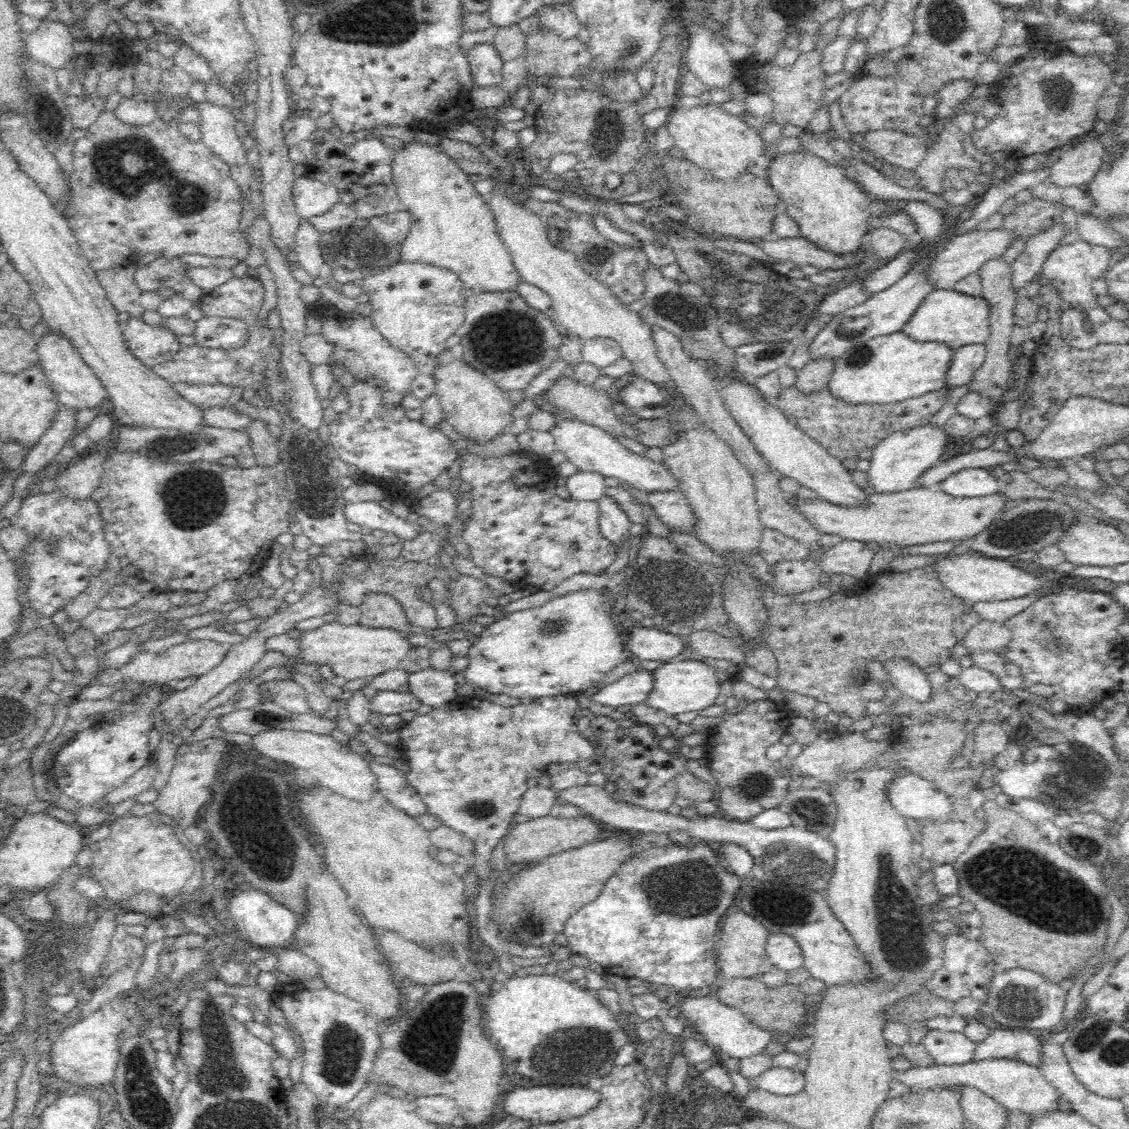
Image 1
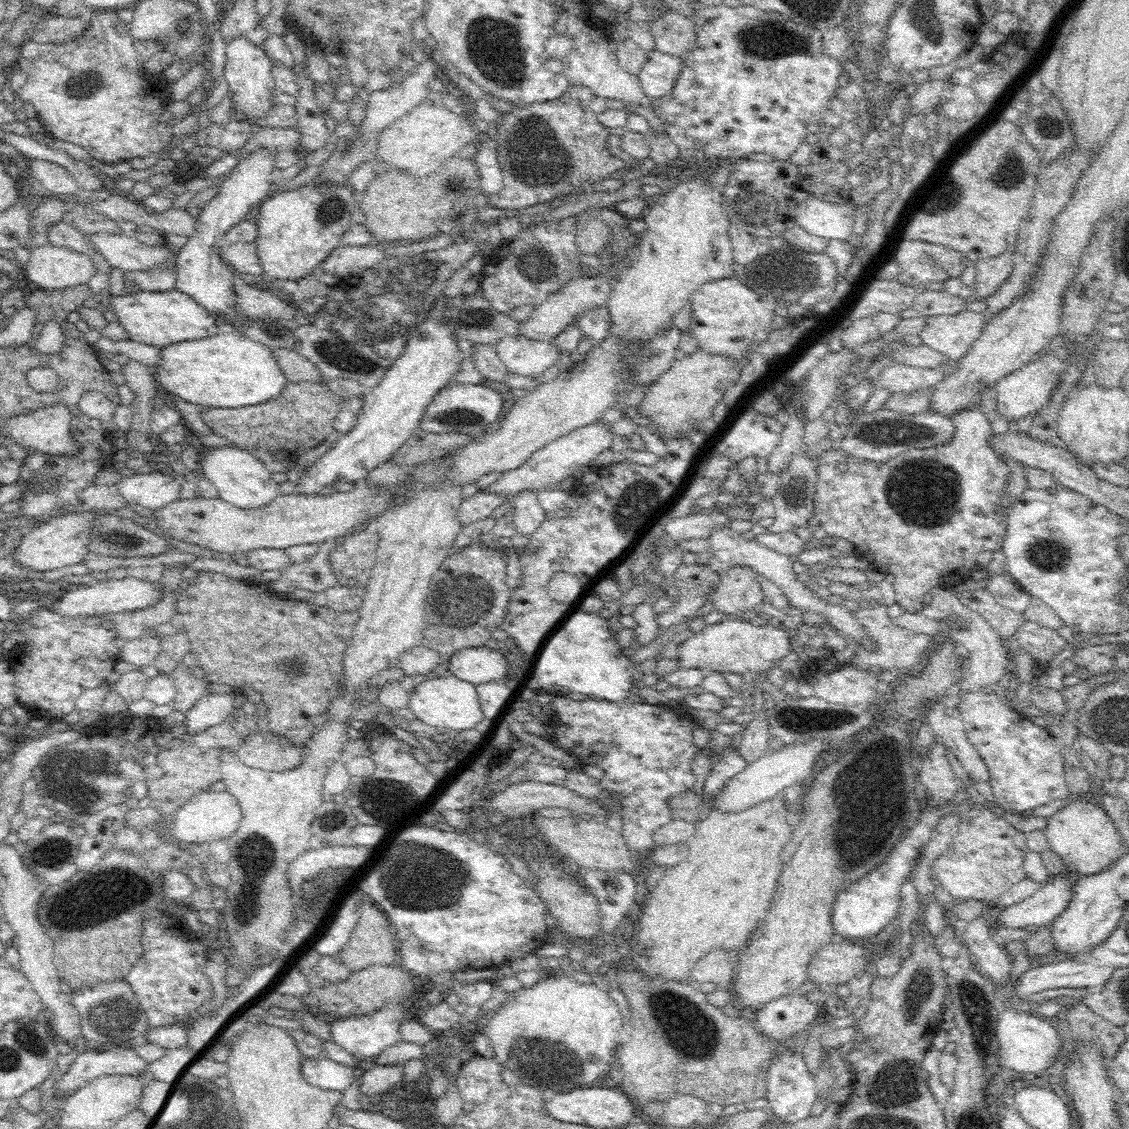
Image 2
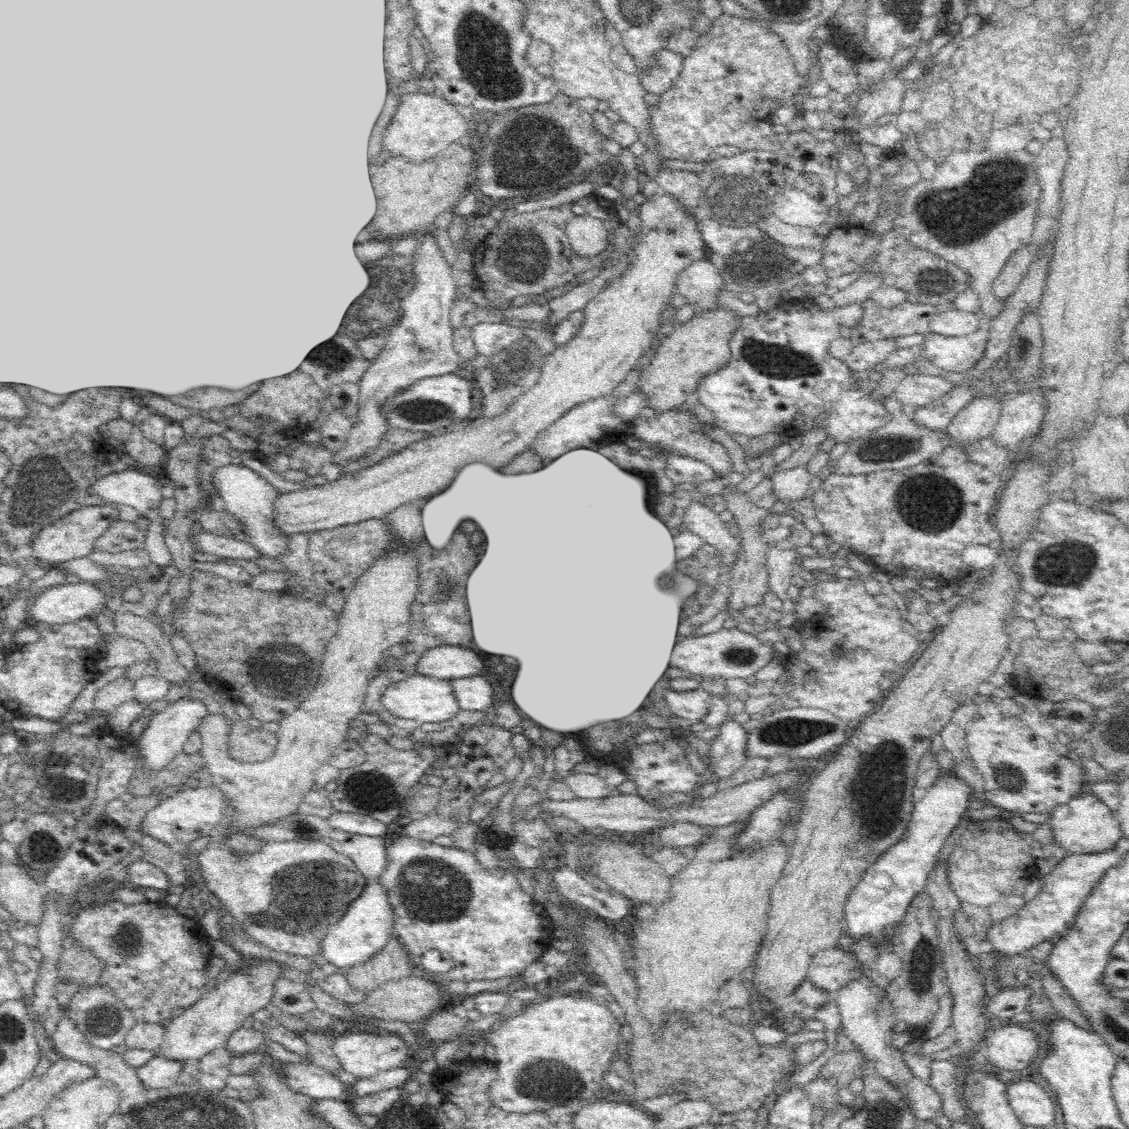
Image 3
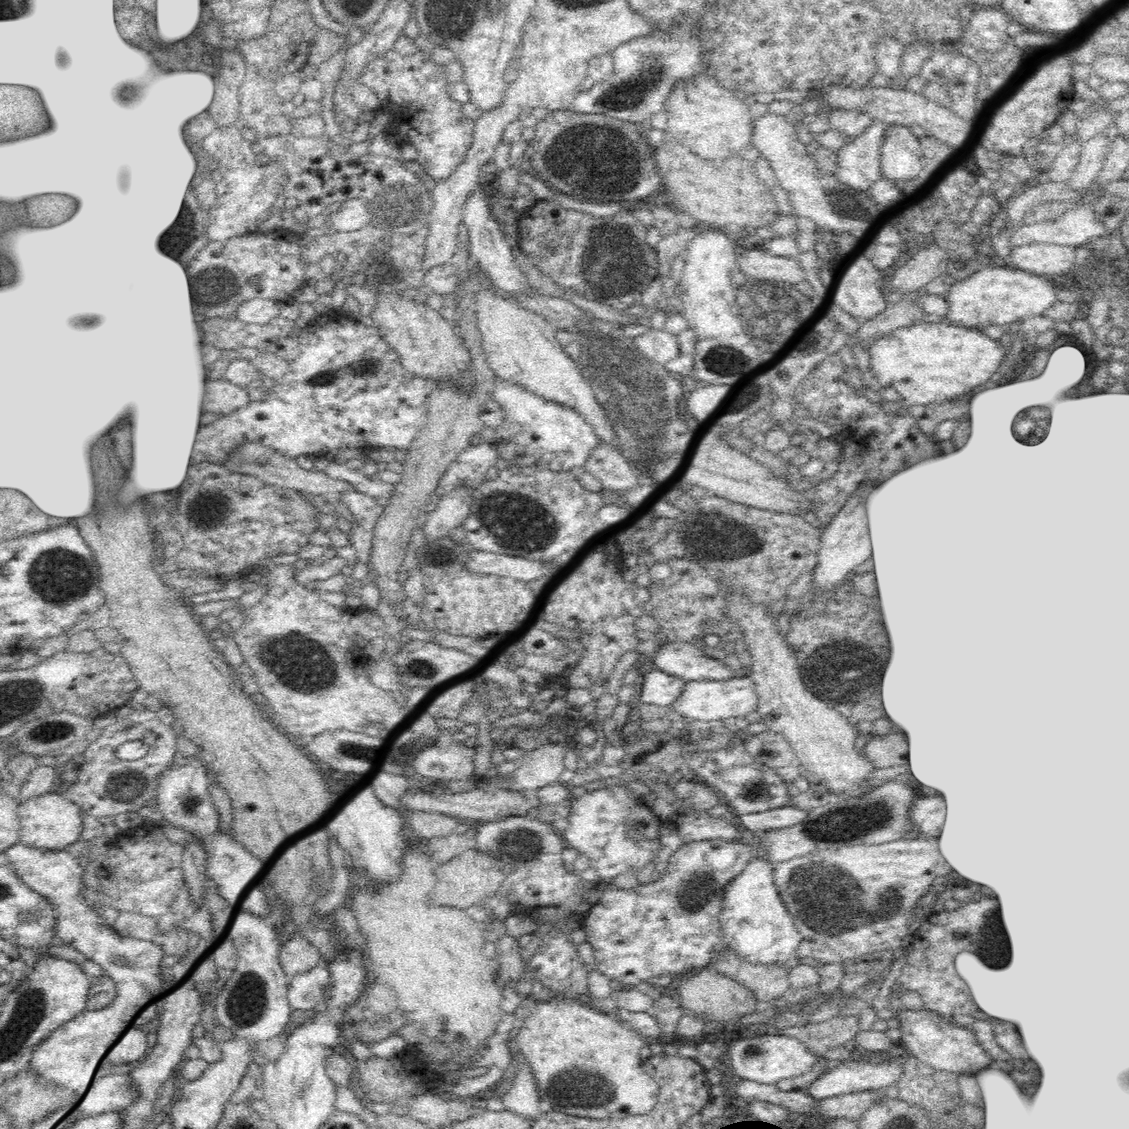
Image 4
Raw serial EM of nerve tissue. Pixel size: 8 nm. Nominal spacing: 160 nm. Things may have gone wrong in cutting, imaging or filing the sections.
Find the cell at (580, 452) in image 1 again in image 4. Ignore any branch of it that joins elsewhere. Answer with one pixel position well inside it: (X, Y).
(537, 432)

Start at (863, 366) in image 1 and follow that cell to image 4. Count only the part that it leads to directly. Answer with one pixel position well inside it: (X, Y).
(932, 363)

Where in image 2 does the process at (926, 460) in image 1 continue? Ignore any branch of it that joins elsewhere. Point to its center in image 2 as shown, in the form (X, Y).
(243, 481)

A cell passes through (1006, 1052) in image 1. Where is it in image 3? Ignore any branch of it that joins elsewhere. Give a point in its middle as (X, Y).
(0, 1118)

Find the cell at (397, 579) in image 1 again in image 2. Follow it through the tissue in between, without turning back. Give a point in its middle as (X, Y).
(691, 582)

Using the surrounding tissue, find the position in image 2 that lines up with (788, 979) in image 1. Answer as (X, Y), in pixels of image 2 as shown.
(324, 966)

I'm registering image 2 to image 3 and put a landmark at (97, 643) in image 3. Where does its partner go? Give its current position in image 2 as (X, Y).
(104, 649)

